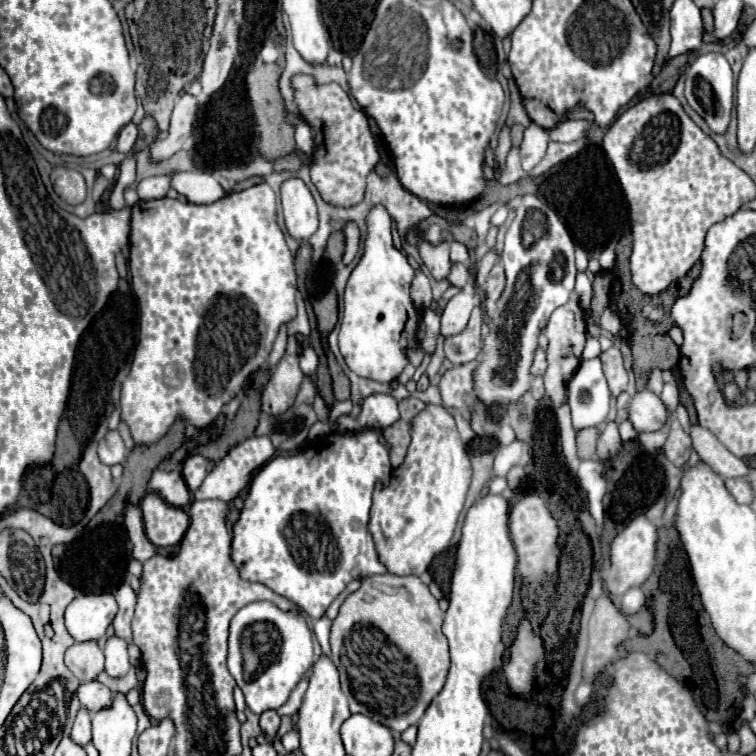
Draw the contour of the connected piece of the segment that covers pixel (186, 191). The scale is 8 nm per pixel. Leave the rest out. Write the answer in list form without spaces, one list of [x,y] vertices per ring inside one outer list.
[[[204,171],[176,173],[170,179],[170,187],[184,195],[190,203],[214,203],[226,195],[212,173]]]

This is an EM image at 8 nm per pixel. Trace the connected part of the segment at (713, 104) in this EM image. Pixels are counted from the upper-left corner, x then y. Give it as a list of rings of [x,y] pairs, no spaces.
[[[704,53],[686,69],[686,99],[688,105],[700,113],[714,133],[724,133],[730,123],[730,109],[734,101],[734,75],[722,53]]]

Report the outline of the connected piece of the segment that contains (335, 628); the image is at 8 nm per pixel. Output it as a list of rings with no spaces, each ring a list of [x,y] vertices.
[[[414,575],[366,577],[360,589],[346,597],[332,623],[330,657],[338,667],[342,693],[348,697],[352,713],[362,713],[398,733],[420,721],[430,701],[444,687],[450,669],[442,619],[444,613],[436,597]]]

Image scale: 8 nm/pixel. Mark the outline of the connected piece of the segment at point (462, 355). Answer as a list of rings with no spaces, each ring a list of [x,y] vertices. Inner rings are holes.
[[[476,307],[472,311],[472,317],[470,317],[466,329],[462,333],[458,333],[456,337],[444,339],[444,355],[452,365],[464,365],[478,357],[478,353],[482,349],[480,327],[482,327],[482,309]]]

